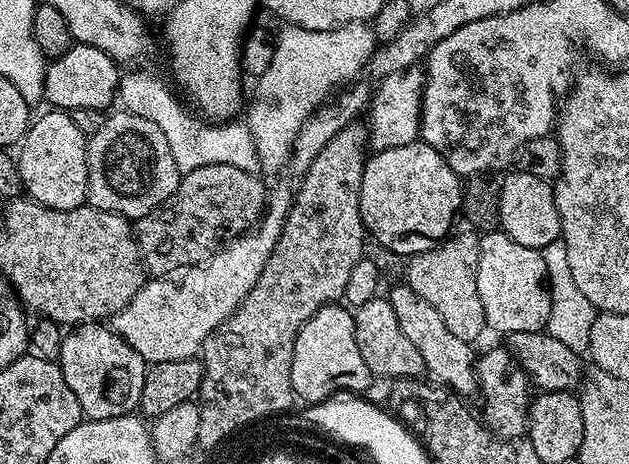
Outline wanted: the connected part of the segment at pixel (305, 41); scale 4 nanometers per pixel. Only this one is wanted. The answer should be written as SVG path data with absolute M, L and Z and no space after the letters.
M370 23L346 24L333 30L305 30L296 24L283 26L275 36L273 63L265 74L258 77L259 101L246 109L245 123L255 139L255 149L260 169L267 172L281 172L291 157L291 147L305 122L318 108L322 108L342 89L350 85L366 69L367 60L377 47L375 29Z

